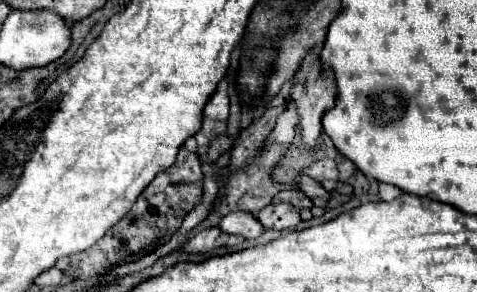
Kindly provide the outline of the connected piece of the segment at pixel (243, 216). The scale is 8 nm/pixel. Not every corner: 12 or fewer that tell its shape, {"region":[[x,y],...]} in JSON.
{"region":[[251,212],[227,214],[219,228],[257,238],[265,228]]}

